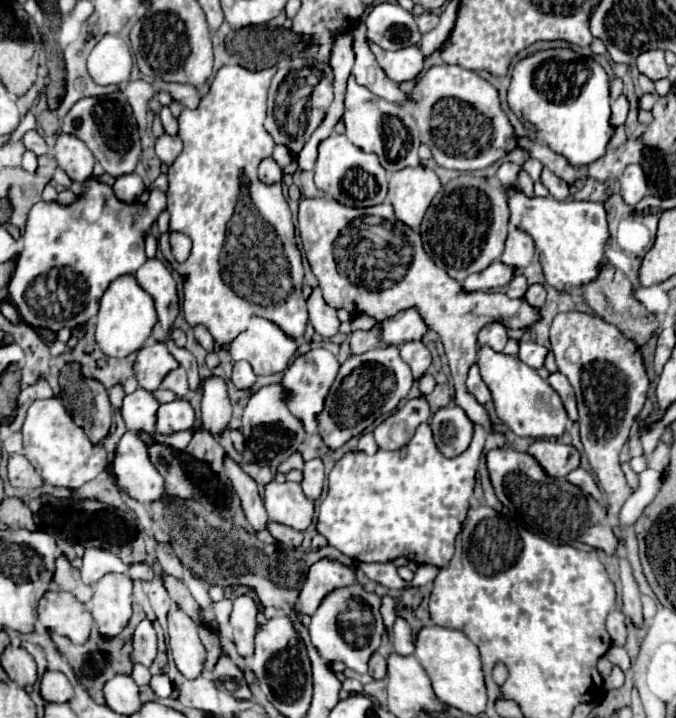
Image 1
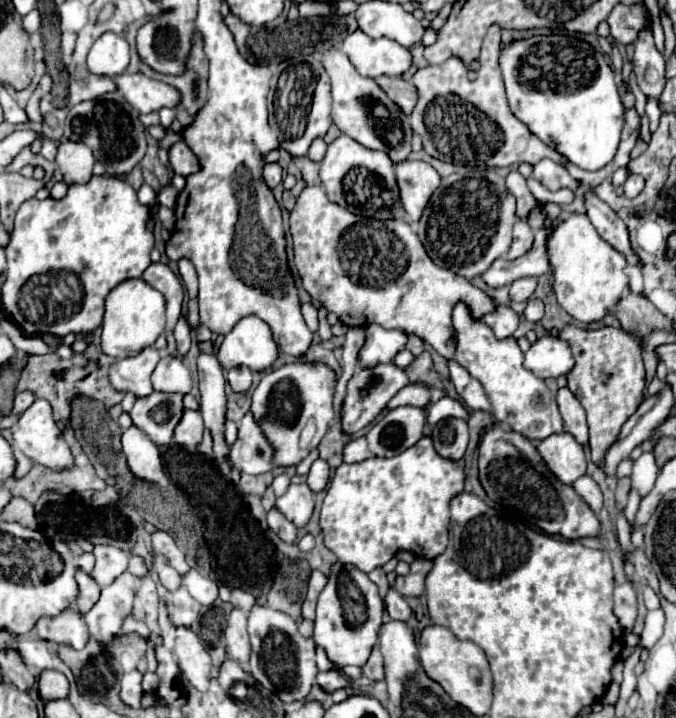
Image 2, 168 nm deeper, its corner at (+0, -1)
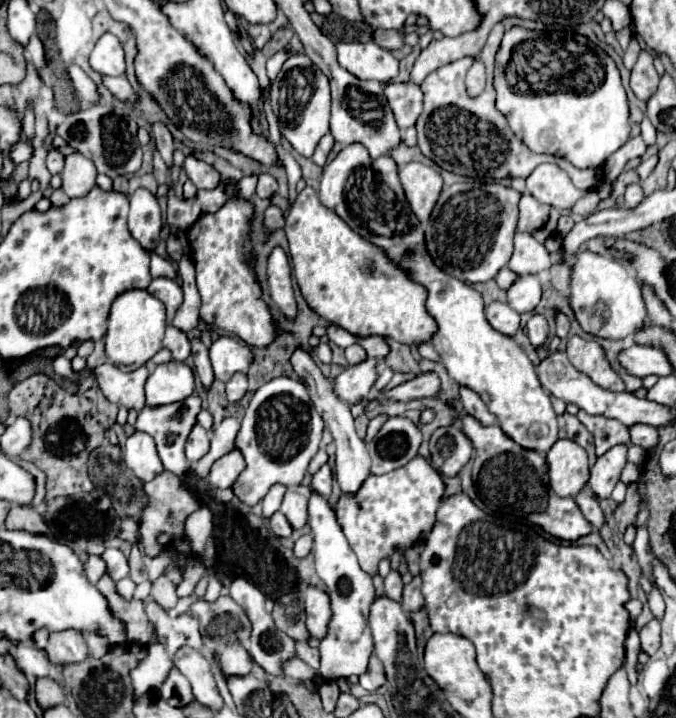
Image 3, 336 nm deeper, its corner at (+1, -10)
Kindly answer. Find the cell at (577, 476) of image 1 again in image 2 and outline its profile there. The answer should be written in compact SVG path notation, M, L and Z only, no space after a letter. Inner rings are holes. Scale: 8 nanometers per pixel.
M589 475L579 477L579 479L573 483L573 489L585 499L585 503L587 503L595 513L599 513L599 509L603 507L603 495L601 495L599 485L597 485Z

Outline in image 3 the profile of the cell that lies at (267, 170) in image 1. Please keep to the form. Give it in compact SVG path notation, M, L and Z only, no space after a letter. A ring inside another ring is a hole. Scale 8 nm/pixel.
M260 174L260 176L258 176L256 194L258 194L260 198L270 198L276 190L278 190L278 182L276 182L270 174Z

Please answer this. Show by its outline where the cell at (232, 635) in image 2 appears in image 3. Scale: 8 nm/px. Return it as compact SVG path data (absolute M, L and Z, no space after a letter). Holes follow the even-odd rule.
M230 642L222 650L220 666L224 676L244 676L244 674L250 674L252 670L252 658L238 642Z

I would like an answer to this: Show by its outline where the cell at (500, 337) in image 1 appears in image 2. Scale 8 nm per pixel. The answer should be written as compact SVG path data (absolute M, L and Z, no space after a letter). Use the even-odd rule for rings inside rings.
M497 305L497 309L493 313L483 317L483 323L493 329L497 339L507 339L517 329L519 315L513 309L509 309L507 305Z

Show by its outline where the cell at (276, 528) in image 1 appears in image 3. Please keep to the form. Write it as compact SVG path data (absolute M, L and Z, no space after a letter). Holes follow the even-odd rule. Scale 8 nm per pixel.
M274 512L274 516L270 518L270 528L276 536L290 536L292 534L292 526L288 524L288 520L284 518L282 512Z

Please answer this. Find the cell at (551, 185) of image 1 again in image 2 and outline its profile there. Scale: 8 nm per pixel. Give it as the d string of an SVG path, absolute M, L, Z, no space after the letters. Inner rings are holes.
M541 159L535 167L533 167L533 177L543 183L547 189L551 191L559 191L563 187L569 187L569 189L577 189L579 183L555 161L551 159Z

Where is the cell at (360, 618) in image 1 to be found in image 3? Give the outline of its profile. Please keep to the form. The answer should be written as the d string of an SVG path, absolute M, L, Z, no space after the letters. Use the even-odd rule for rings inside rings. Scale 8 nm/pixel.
M312 492L308 500L308 524L312 528L314 536L314 560L316 560L316 572L324 580L330 592L330 602L332 602L332 622L328 626L326 638L320 642L320 654L322 654L322 666L318 674L324 680L338 680L338 678L348 678L352 674L364 674L368 666L368 658L372 654L372 632L368 626L368 610L370 604L376 596L372 578L366 574L354 550L350 548L342 526L338 524L336 510L328 504L328 500L322 494Z

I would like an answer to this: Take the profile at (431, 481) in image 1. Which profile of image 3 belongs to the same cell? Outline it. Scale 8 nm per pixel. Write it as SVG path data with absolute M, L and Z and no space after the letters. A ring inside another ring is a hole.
M416 456L406 466L396 468L384 476L368 476L368 480L360 488L360 492L356 492L354 496L350 496L350 498L342 496L340 502L336 504L338 522L340 522L340 526L344 524L344 534L350 542L352 550L356 552L362 570L368 572L370 576L376 574L378 562L382 558L388 558L398 546L400 548L412 546L416 540L420 540L424 534L428 534L430 528L434 526L436 510L438 510L438 504L442 500L442 494L444 494L444 482L442 482L440 474L430 466L428 460L424 460L422 456Z

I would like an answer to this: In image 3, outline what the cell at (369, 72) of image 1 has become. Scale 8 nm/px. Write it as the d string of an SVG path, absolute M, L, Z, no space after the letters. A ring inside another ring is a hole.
M388 84L384 90L400 130L416 124L422 114L422 90L416 84Z

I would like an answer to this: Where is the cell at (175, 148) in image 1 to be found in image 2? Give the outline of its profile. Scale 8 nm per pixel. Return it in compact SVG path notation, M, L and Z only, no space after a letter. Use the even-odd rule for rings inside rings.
M177 141L169 149L169 167L173 169L173 173L187 177L199 169L199 163L187 145L183 141Z

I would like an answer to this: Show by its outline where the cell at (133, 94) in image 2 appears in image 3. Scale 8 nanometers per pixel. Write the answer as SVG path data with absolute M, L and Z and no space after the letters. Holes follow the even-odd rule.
M102 76L102 84L120 100L126 100L126 102L134 102L136 100L136 94L130 86L130 82L126 80L126 76Z

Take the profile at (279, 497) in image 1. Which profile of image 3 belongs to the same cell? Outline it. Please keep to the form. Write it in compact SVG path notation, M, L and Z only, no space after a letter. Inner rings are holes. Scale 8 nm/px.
M288 490L284 494L280 512L288 518L292 528L302 528L308 522L308 500L304 496L300 496L298 492Z

